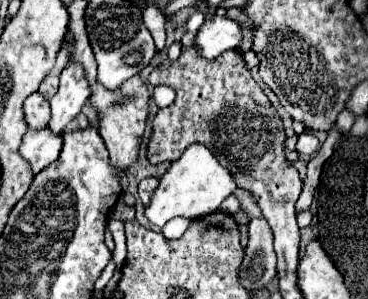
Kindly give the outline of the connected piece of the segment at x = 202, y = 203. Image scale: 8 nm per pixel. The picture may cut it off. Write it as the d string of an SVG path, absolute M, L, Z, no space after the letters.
M193 144L159 178L159 186L153 192L149 204L145 206L145 216L159 228L163 228L171 218L177 218L177 216L197 220L201 216L217 212L219 204L227 196L231 196L235 188L237 186L233 176L217 162L217 158L203 144Z

